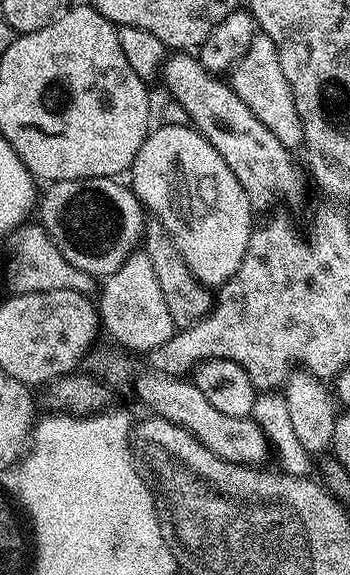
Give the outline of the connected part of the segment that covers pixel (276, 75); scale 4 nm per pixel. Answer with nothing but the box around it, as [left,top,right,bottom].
[231,35,304,150]

